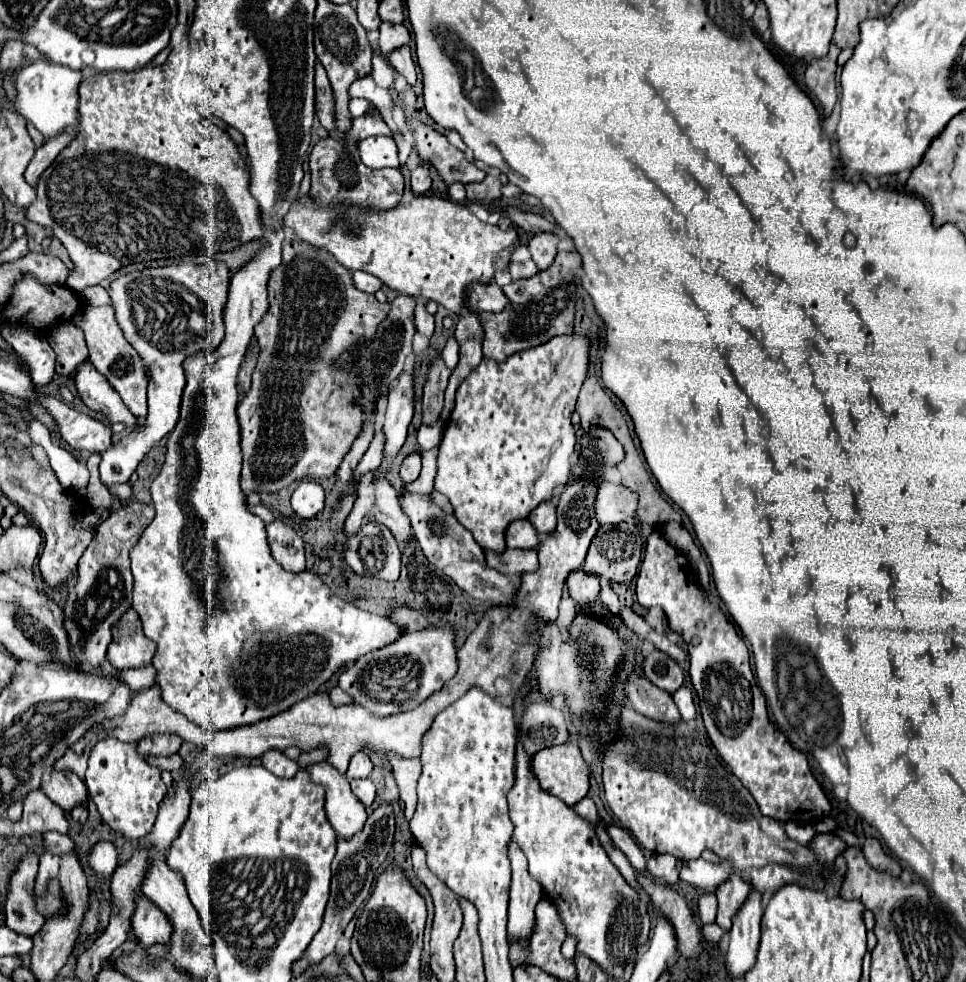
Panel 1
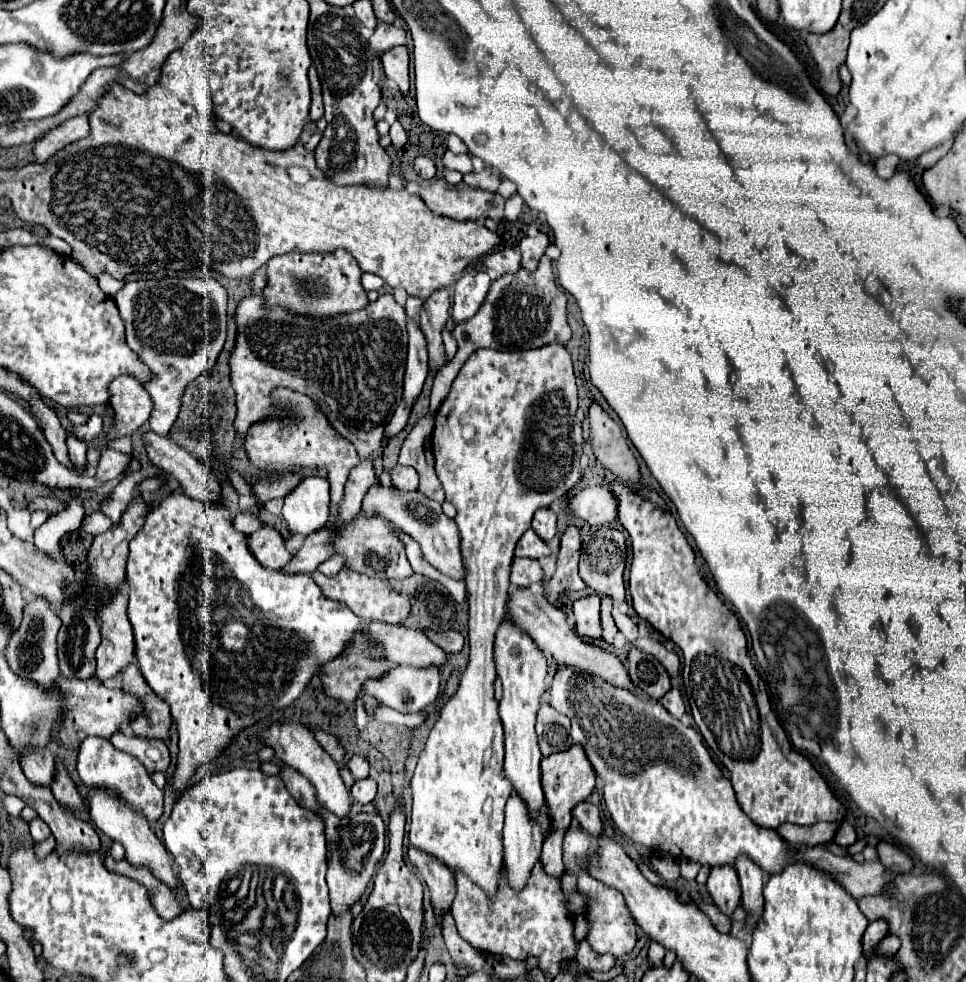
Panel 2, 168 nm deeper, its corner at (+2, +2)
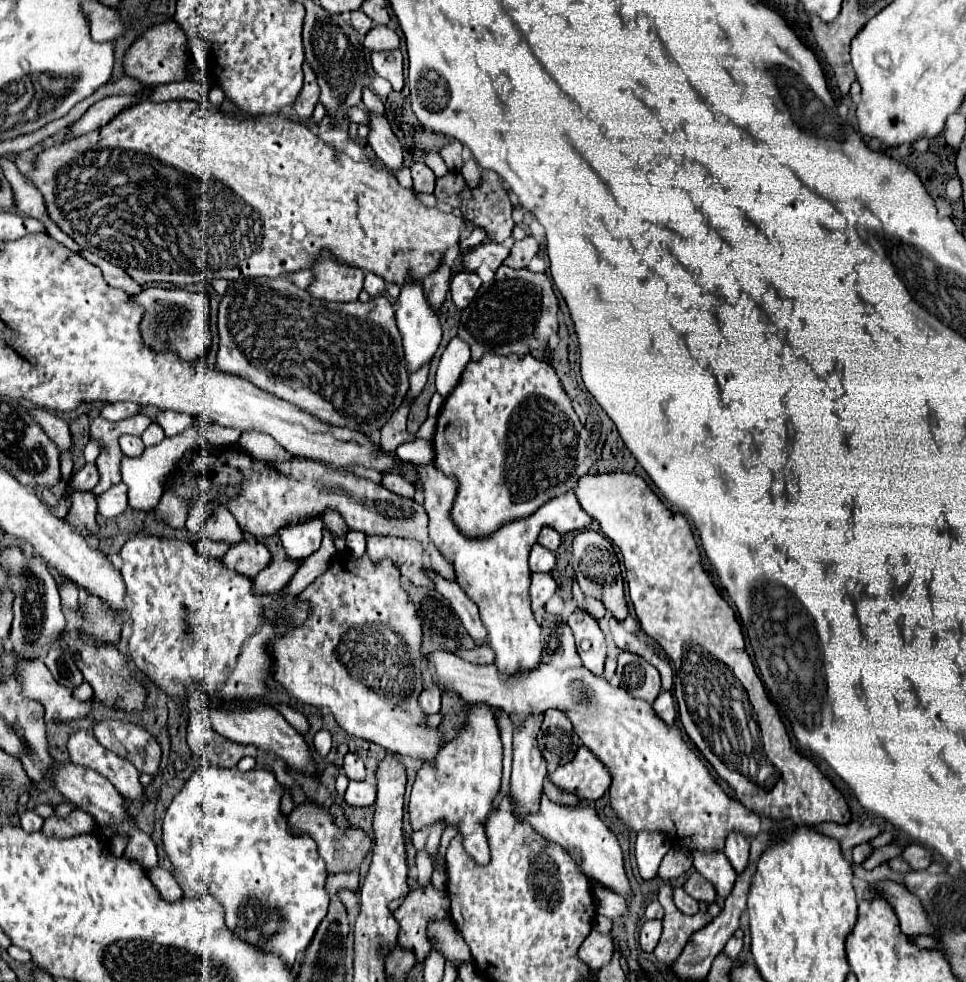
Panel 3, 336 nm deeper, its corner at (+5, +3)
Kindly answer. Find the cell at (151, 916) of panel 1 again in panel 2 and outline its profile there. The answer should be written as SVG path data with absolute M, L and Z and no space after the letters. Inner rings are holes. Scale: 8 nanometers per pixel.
M110 851L104 857L104 865L106 865L106 869L110 869L114 873L120 873L120 875L126 875L134 881L140 881L148 889L148 895L150 895L150 899L162 919L174 919L176 915L182 913L182 907L176 899L176 891L170 889L166 883L160 883L146 867L140 867L140 869L132 867L126 859L114 861Z

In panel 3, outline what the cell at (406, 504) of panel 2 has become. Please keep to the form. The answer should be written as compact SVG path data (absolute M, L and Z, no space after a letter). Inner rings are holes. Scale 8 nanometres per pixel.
M227 448L219 452L215 458L207 458L199 454L191 464L187 464L181 472L179 482L171 488L181 498L193 498L193 506L189 510L185 526L191 532L199 532L207 512L207 484L219 486L237 486L241 484L241 494L235 500L223 500L215 496L209 504L223 502L239 522L243 532L253 536L271 536L277 534L285 522L301 520L311 514L323 514L327 508L337 508L345 518L349 530L359 530L365 534L377 536L403 536L419 540L423 550L429 546L429 530L427 530L427 512L425 506L415 502L413 498L403 498L389 492L383 484L375 484L367 478L353 476L349 472L335 472L325 466L313 462L287 462L287 464L267 464L257 462L249 454L229 452Z

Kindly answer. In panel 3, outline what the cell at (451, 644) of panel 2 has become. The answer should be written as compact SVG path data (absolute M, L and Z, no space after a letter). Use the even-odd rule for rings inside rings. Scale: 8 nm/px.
M475 646L471 650L457 650L457 656L463 660L469 660L473 664L491 664L493 662L493 650L485 646Z

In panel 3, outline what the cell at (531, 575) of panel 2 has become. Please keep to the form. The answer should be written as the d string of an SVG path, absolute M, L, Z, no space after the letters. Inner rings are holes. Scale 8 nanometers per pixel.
M533 572L531 574L531 586L529 586L529 596L531 596L531 608L539 610L545 606L545 602L555 594L555 580L547 572Z

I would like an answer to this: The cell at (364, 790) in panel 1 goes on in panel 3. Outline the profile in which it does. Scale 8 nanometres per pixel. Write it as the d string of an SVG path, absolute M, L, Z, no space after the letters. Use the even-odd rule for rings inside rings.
M359 780L359 782L349 782L347 792L345 792L345 802L351 806L371 806L375 802L375 784L369 780Z

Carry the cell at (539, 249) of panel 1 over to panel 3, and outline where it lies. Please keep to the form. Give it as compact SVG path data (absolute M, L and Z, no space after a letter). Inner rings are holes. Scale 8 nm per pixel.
M525 236L523 240L515 240L511 254L503 264L511 266L511 268L525 268L537 252L539 252L537 240L533 236Z

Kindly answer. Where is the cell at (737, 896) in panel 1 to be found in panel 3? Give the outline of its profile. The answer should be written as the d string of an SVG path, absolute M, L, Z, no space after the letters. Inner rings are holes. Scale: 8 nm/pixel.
M693 854L693 866L703 874L713 886L719 898L727 898L733 890L737 874L725 854Z

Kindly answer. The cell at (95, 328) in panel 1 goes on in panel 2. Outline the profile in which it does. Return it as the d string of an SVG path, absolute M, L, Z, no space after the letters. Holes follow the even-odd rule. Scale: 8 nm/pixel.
M128 375L118 377L110 385L110 405L114 409L114 419L110 429L104 431L100 443L108 449L110 441L120 437L132 437L152 415L152 399L148 391Z

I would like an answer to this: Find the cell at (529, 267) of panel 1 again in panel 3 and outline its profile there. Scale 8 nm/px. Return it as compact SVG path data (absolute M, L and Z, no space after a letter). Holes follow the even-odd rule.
M487 242L487 244L481 244L481 246L473 248L471 252L467 252L465 258L463 258L463 264L465 264L467 270L471 270L471 272L475 272L483 262L485 262L491 270L497 270L507 256L509 256L509 246L507 246L507 244Z

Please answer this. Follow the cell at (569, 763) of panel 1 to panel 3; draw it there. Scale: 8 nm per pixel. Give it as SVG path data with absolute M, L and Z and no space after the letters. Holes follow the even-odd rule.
M579 746L569 764L557 766L551 774L547 774L547 780L585 800L601 798L611 784L609 770L605 770L605 766L585 746Z

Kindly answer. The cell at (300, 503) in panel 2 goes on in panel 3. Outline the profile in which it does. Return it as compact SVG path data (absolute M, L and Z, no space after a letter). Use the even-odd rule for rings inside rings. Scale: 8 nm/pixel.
M317 514L301 522L287 522L279 530L279 536L289 558L305 560L309 554L313 554L313 550L317 550L317 546L321 546L323 520Z

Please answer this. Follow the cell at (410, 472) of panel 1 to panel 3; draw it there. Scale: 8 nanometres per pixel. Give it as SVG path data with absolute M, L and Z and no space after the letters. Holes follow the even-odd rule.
M383 474L383 486L405 498L413 498L415 492L415 486L411 486L403 474Z

